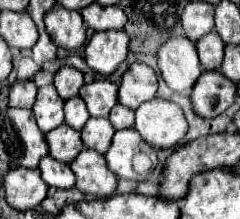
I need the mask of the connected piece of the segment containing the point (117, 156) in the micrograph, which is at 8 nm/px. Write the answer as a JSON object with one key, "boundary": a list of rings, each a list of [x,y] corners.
{"boundary":[[[134,128],[126,130],[116,130],[112,144],[106,152],[106,164],[108,168],[124,180],[144,180],[146,174],[136,174],[132,170],[132,156],[136,152],[146,152],[152,158],[152,166],[156,164],[156,152],[150,144],[142,140],[142,136]]]}

